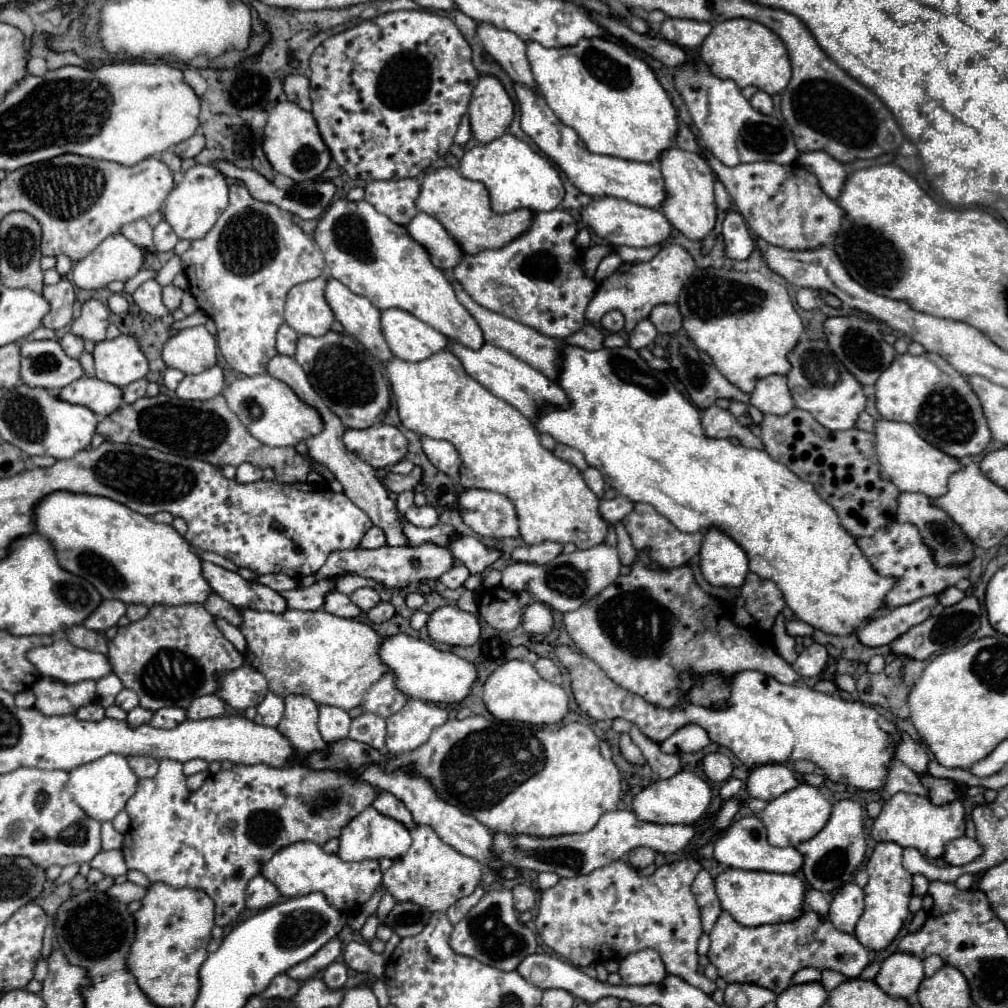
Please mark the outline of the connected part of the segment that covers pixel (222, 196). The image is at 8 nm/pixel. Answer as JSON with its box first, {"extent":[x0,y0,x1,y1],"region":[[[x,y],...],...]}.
{"extent":[164,166,228,240],"region":[[[192,166],[182,182],[170,192],[170,196],[164,202],[164,218],[174,228],[178,238],[186,240],[198,240],[202,238],[218,220],[218,216],[228,206],[228,182],[220,170],[214,166]]]}

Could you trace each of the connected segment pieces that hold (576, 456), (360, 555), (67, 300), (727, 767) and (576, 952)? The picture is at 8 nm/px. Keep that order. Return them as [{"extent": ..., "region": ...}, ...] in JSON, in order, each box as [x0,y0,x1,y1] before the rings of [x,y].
[{"extent":[554,444,588,472],"region":[[[558,444],[558,446],[556,446],[556,450],[554,450],[554,454],[556,454],[558,458],[562,458],[562,460],[566,460],[566,462],[574,464],[574,466],[576,466],[580,472],[584,472],[584,470],[588,468],[588,462],[584,460],[584,456],[582,456],[578,450],[570,448],[570,446]]]},{"extent":[314,542,454,588],"region":[[[428,542],[424,546],[414,546],[414,548],[382,546],[382,548],[376,548],[376,550],[354,548],[354,550],[332,552],[328,556],[328,560],[324,562],[324,566],[314,574],[314,578],[324,580],[324,578],[340,576],[340,574],[358,574],[358,576],[364,576],[364,578],[380,580],[386,588],[404,588],[406,584],[412,584],[412,582],[438,580],[450,568],[454,568],[452,552],[446,546],[436,546],[436,544]]]},{"extent":[44,278,76,330],"region":[[[62,278],[54,286],[44,286],[44,298],[50,302],[50,312],[44,316],[44,326],[58,330],[72,322],[72,306],[76,300],[74,286],[66,278]]]},{"extent":[702,752,734,782],"region":[[[708,752],[702,758],[702,768],[704,768],[704,774],[709,781],[724,782],[724,780],[730,778],[730,774],[734,770],[734,764],[722,752]]]},{"extent":[536,858,716,996],"region":[[[686,858],[642,878],[630,864],[616,860],[584,876],[560,878],[556,886],[542,890],[536,930],[548,948],[580,968],[626,956],[638,948],[658,950],[668,974],[684,978],[710,996],[716,984],[698,972],[696,952],[702,924],[692,882],[700,870],[698,860]]]}]

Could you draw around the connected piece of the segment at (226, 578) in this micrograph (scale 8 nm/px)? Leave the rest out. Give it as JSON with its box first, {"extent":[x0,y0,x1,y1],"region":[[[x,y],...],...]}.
{"extent":[202,562,288,614],"region":[[[210,562],[202,564],[202,572],[204,578],[210,582],[212,590],[224,600],[232,602],[236,608],[252,608],[274,614],[284,614],[288,610],[284,596],[264,584],[244,580],[240,574],[228,572]]]}

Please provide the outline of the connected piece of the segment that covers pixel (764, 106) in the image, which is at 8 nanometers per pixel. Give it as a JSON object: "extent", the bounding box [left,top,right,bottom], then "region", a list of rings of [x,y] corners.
{"extent":[750,92,774,114],"region":[[[756,92],[756,94],[752,96],[750,104],[752,104],[752,108],[760,110],[762,114],[772,114],[772,110],[774,110],[774,106],[772,106],[772,98],[770,98],[768,94],[764,94],[764,92]]]}

